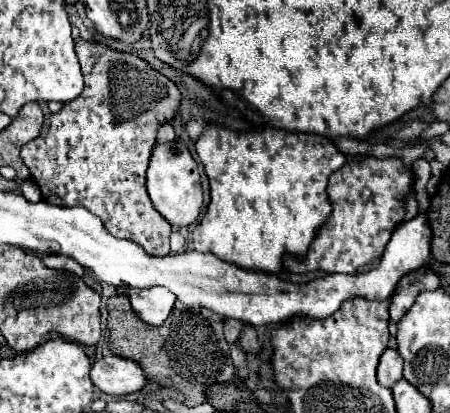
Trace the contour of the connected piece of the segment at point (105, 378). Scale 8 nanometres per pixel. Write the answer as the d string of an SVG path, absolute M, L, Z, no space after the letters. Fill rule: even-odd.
M107 356L97 360L91 368L91 380L109 396L139 392L147 384L143 368L137 362L121 356Z

